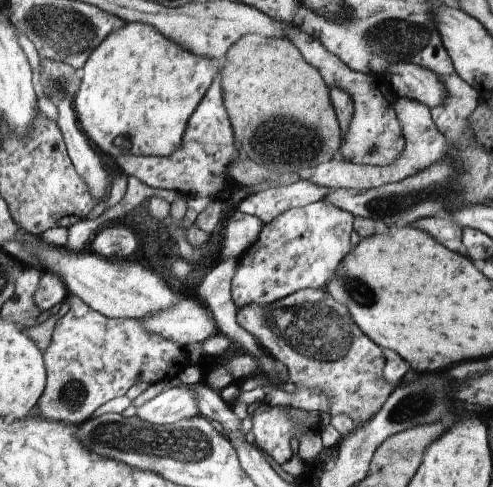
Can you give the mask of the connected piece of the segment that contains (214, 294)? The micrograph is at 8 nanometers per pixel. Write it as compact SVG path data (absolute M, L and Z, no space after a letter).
M240 257L229 258L218 263L201 280L197 296L212 315L220 334L250 346L252 336L246 332L246 329L242 330L242 326L238 324L238 308L231 297L231 280L236 274Z

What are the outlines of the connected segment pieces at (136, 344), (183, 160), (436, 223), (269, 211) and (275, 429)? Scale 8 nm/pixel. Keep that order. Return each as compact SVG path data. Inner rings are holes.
M68 296L67 300L70 300L71 308L56 320L50 346L43 351L47 379L44 394L38 402L41 417L79 426L92 418L92 414L105 402L124 396L136 382L154 384L161 380L174 381L189 364L184 346L151 333L141 319L110 318L95 311L77 296Z
M220 75L214 77L204 100L197 106L196 112L189 118L184 140L176 152L167 157L153 157L128 153L116 157L127 176L135 176L152 188L175 190L184 197L216 196L226 182L228 166L239 158L234 146L232 122L226 110Z
M426 217L412 224L433 235L442 246L466 256L462 242L461 226L449 217Z
M306 178L285 187L269 188L257 193L250 193L237 210L254 214L265 224L291 208L303 207L316 201L322 201L331 193L332 188L317 185Z
M272 407L269 412L254 414L249 439L283 465L291 459L290 439L301 437L310 426L294 419L284 407Z

